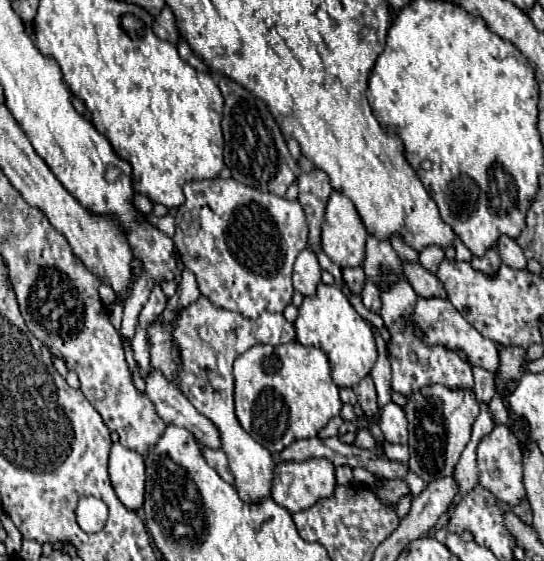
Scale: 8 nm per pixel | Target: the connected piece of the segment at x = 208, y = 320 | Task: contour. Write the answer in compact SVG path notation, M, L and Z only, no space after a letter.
M199 296L193 304L179 310L173 318L173 340L177 342L179 366L177 384L187 400L207 416L221 436L221 450L229 460L229 468L235 476L235 488L245 502L257 502L271 496L271 480L275 462L271 454L257 444L237 422L233 410L233 372L231 366L239 354L257 344L287 344L295 338L293 324L283 318L283 314L261 312L259 318L249 320L237 312L217 308L207 296Z

